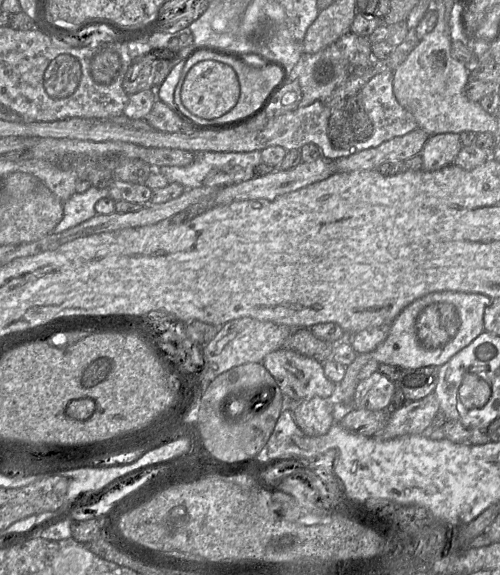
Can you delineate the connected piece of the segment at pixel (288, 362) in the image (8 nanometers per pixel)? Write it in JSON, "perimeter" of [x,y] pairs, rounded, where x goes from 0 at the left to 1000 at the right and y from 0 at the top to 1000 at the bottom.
{"perimeter":[[[566,603],[534,616],[524,633],[572,689],[574,708],[576,697],[632,689],[670,696],[672,668],[652,656],[646,630]]]}

